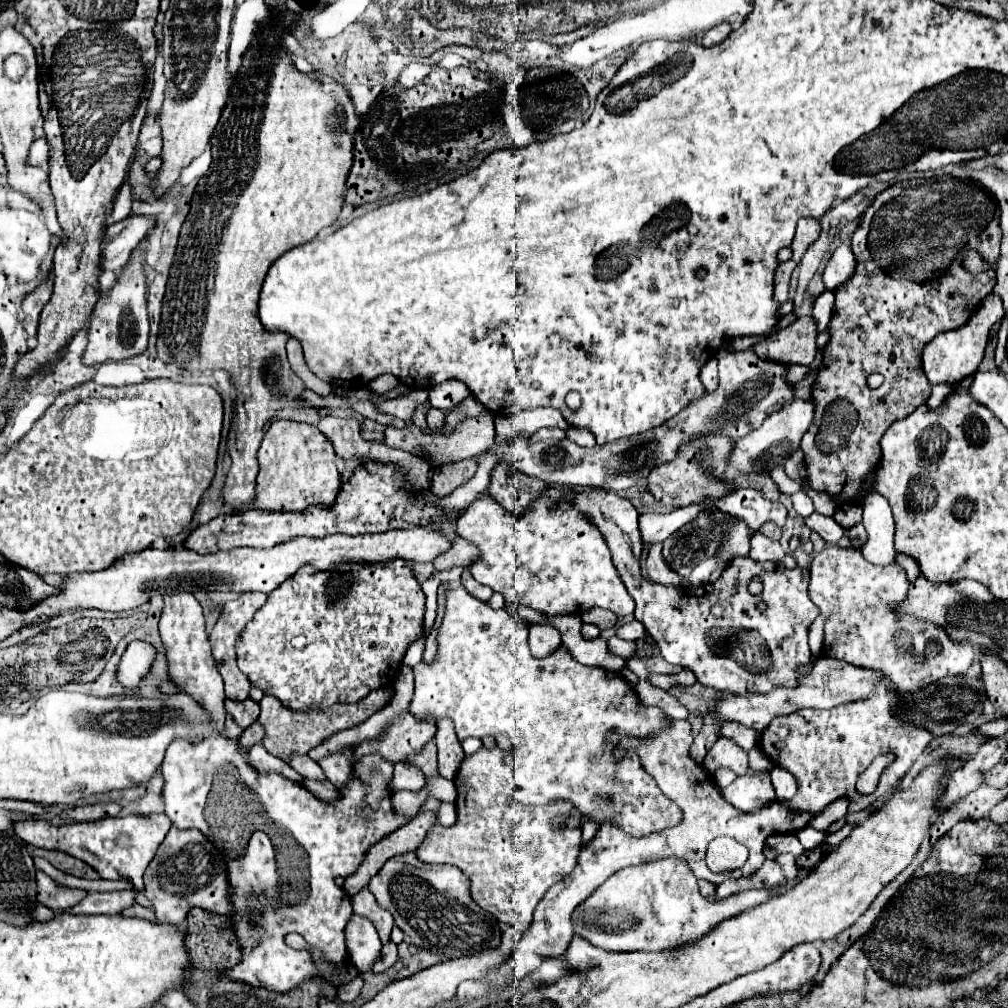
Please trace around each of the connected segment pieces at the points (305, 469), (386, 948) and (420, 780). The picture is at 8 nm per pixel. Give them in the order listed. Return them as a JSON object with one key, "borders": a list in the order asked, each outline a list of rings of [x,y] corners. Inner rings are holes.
{"borders":[[[[276,421],[264,435],[258,451],[258,487],[256,509],[268,511],[304,511],[308,505],[332,505],[340,491],[340,473],[334,465],[334,449],[324,435],[306,423]]],[[[388,941],[386,945],[382,945],[382,955],[375,962],[372,971],[376,974],[382,973],[395,964],[398,959],[397,945],[392,941]]],[[[400,761],[396,763],[394,779],[392,779],[392,791],[408,789],[408,791],[418,791],[424,785],[424,773],[412,765],[410,761]]]]}

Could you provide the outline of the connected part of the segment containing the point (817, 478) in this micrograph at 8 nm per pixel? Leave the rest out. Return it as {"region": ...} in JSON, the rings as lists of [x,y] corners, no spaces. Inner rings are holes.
{"region":[[[966,183],[964,187],[970,189],[964,193],[972,193],[968,195],[970,201],[960,203],[960,195],[956,191],[954,201],[948,201],[948,223],[934,223],[904,215],[884,219],[884,193],[880,193],[876,201],[866,209],[852,237],[850,247],[856,255],[856,271],[844,285],[840,285],[840,289],[834,291],[836,303],[828,325],[830,341],[822,351],[822,367],[812,385],[812,403],[816,407],[816,415],[800,445],[806,455],[810,485],[818,491],[828,493],[830,497],[846,501],[862,495],[866,475],[880,461],[880,435],[884,435],[884,431],[896,419],[908,417],[930,397],[932,385],[920,367],[922,349],[938,333],[962,327],[976,311],[978,303],[988,293],[992,293],[992,283],[996,283],[992,269],[970,275],[962,263],[968,251],[976,251],[986,263],[996,263],[1002,237],[1000,211],[990,199],[976,199],[976,191],[980,191],[976,183]],[[870,373],[884,375],[884,383],[878,389],[868,387],[866,377]]]}

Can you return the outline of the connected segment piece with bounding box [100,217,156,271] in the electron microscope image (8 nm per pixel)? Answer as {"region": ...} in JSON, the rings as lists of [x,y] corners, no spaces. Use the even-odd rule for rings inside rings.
{"region":[[[128,217],[120,223],[108,225],[104,229],[102,243],[102,271],[114,271],[128,263],[136,245],[152,231],[156,225],[150,217]]]}

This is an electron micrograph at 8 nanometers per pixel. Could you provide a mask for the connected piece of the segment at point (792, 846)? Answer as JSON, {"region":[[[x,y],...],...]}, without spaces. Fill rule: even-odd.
{"region":[[[772,835],[768,841],[766,841],[766,847],[776,851],[776,853],[792,853],[794,857],[802,855],[804,853],[804,847],[800,845],[798,837],[796,835]]]}

